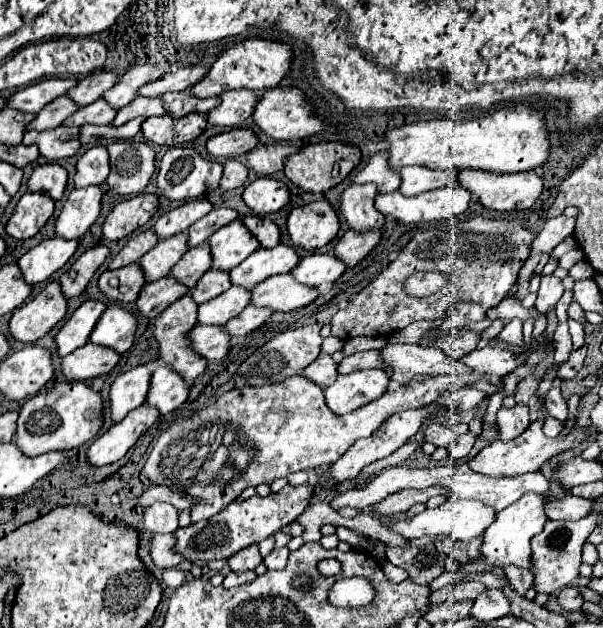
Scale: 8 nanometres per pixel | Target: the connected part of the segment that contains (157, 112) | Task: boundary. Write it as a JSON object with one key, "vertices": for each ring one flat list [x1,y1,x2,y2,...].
{"vertices":[[138,96,132,104,118,110,118,116,114,118,112,126,122,126,122,124,126,124,126,122,138,118,138,116,150,118,150,116,164,116,164,114,166,114,166,108,164,108,160,98,142,98,142,96]]}

